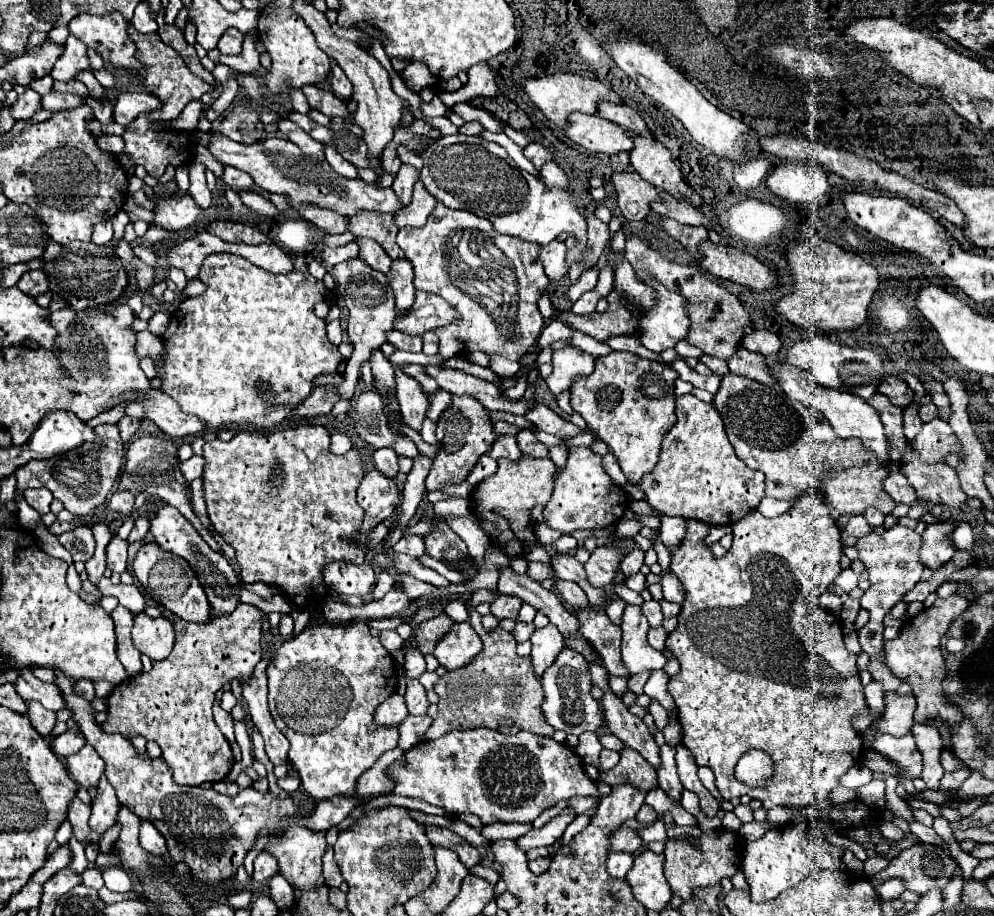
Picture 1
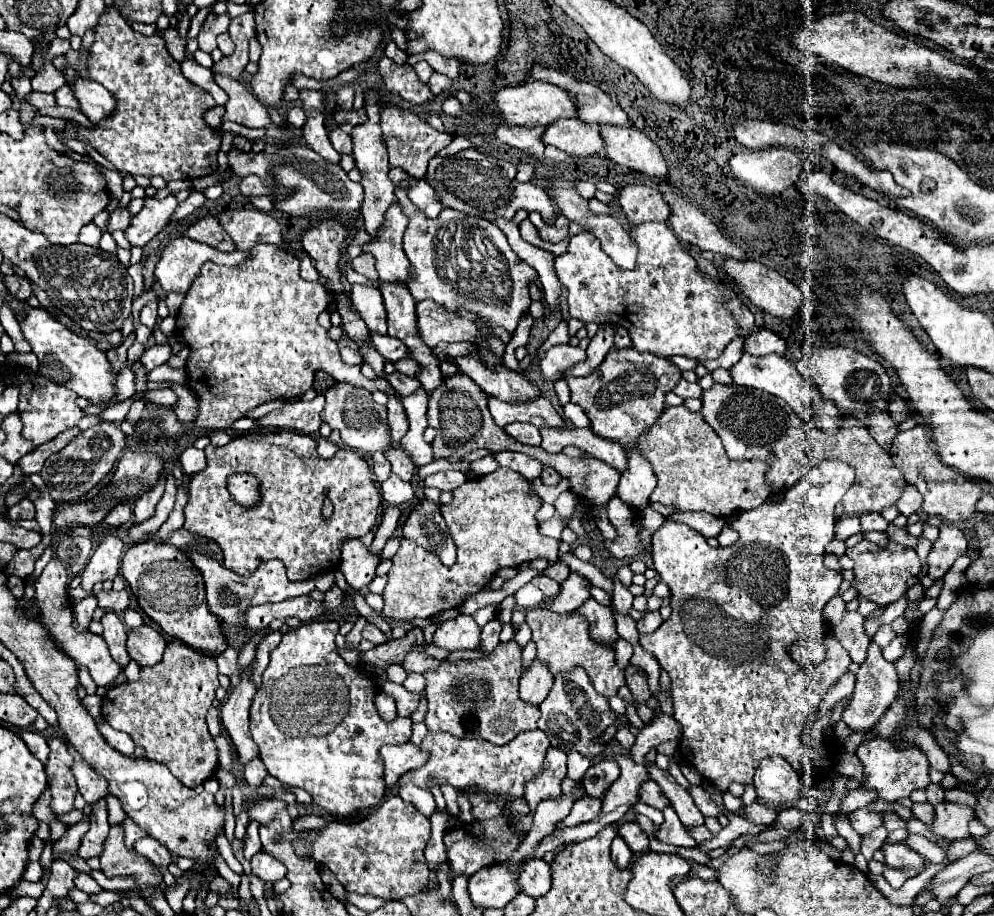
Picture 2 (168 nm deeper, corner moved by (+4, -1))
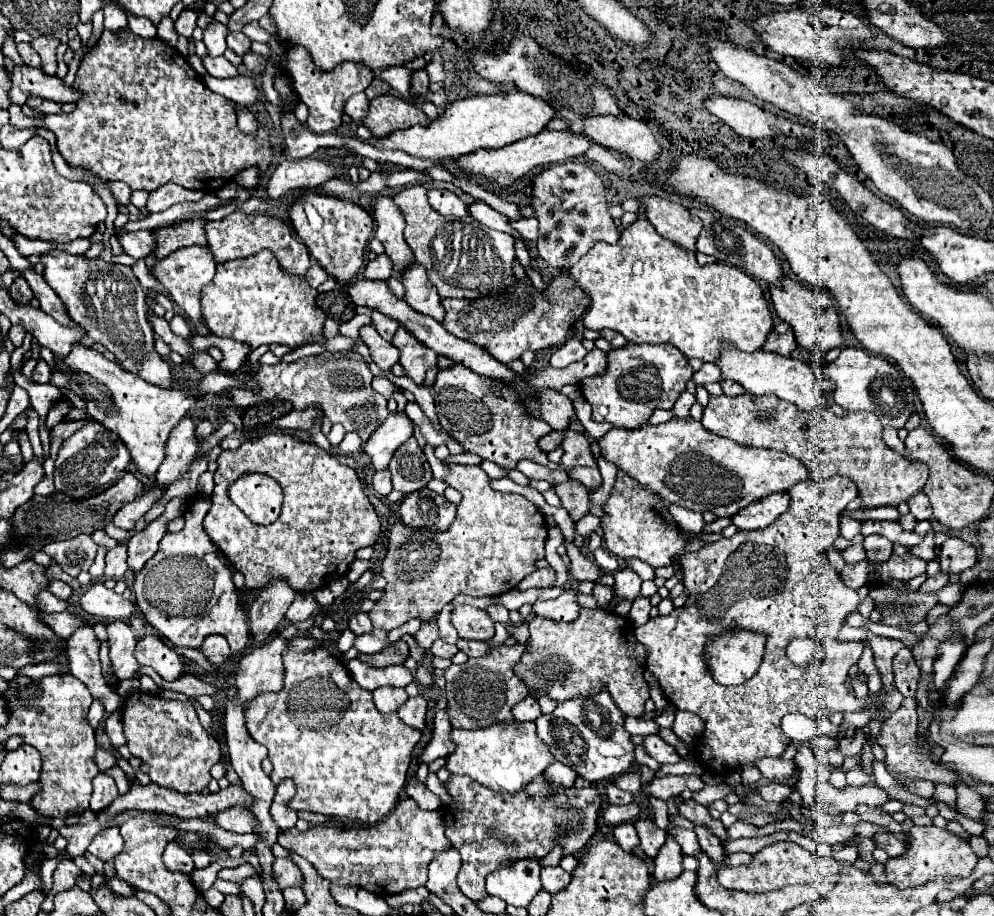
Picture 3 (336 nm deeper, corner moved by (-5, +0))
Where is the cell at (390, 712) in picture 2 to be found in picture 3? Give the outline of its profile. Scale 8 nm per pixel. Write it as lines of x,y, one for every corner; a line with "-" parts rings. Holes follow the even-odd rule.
380,687
374,691
374,705
378,711
382,711
384,715
392,715
398,711
398,707
402,703
408,701
408,695
404,689
398,687

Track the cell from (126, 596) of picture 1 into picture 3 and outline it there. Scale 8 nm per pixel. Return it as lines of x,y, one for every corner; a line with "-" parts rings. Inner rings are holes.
92,583
80,597
80,605
86,613
110,623
110,621
124,621
132,615
134,605
126,601
122,595
106,589
102,583

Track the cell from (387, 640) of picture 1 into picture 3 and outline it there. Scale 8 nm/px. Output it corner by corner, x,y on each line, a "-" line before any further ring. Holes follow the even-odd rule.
354,613
352,617
350,617
350,621
348,621
348,627
350,627
350,631
354,633
354,635
364,635
364,633
368,633
368,631
372,631
372,623
370,623
370,617
368,617
368,613

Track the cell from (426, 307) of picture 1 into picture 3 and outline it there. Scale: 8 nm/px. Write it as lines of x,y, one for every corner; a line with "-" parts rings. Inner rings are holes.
558,275
544,285
544,291
538,291
532,283
516,281
498,297
444,299
442,305
446,309
444,329
464,341
486,347
500,363
510,363
520,359
524,351
536,353
564,343
568,329
580,321
580,315
584,315
588,299
584,299
584,291
576,287
576,279

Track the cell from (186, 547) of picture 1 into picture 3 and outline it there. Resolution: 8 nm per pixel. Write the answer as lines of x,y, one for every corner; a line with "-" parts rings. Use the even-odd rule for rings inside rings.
274,579
268,587
256,591
256,601
248,607
248,621
254,641
264,643
274,635
284,619
284,613
292,605
296,591
292,591
284,581

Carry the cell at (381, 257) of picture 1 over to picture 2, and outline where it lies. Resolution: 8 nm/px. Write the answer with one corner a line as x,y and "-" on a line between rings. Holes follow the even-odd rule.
361,252
357,258
351,260
351,266
353,266
353,270
355,270
357,274
363,274
365,278
369,278
369,280
373,280
373,282
379,280
379,274
377,274
377,270
375,270
375,258
373,258
371,254

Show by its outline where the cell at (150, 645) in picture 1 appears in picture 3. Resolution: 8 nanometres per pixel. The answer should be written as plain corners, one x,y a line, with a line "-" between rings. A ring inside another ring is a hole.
144,637
136,645
136,659
140,665
152,667
164,681
176,681
188,669
188,661
176,651
168,649
158,637

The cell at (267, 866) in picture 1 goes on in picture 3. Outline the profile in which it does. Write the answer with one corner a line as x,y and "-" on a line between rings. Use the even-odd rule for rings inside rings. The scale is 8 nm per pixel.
280,857
274,861
274,877
282,889
294,887
294,885
302,887
302,881
304,881
302,871
290,859
280,859

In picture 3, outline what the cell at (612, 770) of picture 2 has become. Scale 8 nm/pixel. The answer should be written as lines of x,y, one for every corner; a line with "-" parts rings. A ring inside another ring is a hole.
606,783
606,795
608,795
608,801
614,805
628,805
634,801
632,793
618,789
614,783

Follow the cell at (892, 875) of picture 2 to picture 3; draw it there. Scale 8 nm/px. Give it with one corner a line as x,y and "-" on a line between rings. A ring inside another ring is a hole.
934,825
930,827
912,827
906,835
906,853
894,859
888,859
884,863
884,871
888,877
888,883
908,889
908,887
920,887
928,881
936,881
940,877
970,877
978,857
970,849
970,845
946,829
938,829

